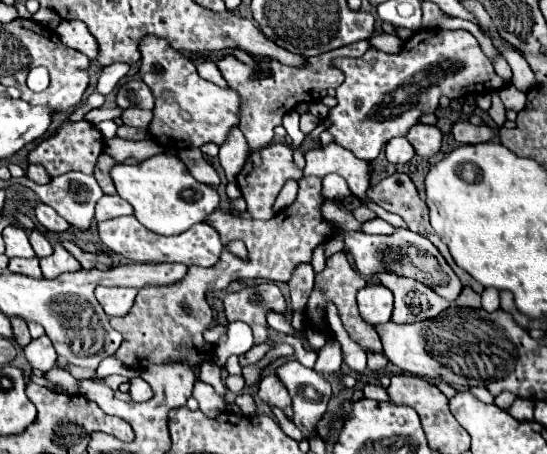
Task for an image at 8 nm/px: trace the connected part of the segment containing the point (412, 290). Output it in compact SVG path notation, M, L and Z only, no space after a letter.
M378 273L378 279L394 293L394 323L416 323L432 319L450 307L446 299L438 297L434 291L430 291L428 285L422 285L422 281L406 279L394 273Z

